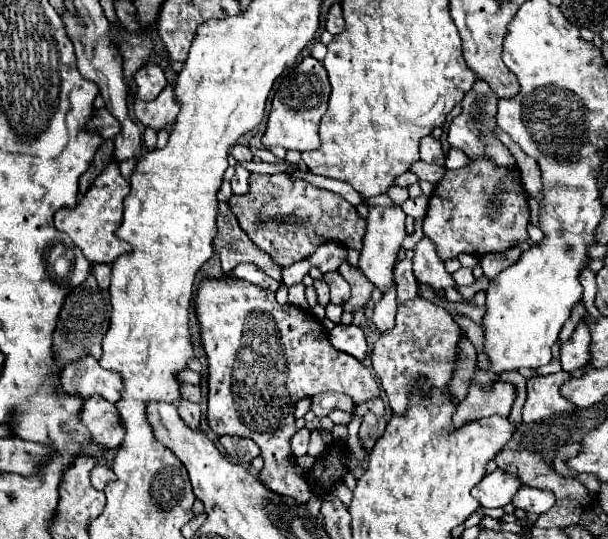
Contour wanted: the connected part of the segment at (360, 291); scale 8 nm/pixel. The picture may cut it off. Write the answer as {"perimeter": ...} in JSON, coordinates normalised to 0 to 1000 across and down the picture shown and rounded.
{"perimeter":[[[566,486],[556,505],[563,508],[563,516],[566,516],[569,523],[576,523],[576,534],[579,534],[579,549],[576,549],[576,557],[566,564],[566,571],[569,571],[572,579],[595,575],[595,571],[605,564],[605,557],[609,557],[609,545],[612,545],[612,538],[615,538],[615,527],[595,508],[592,497],[576,497],[572,486]]]}

